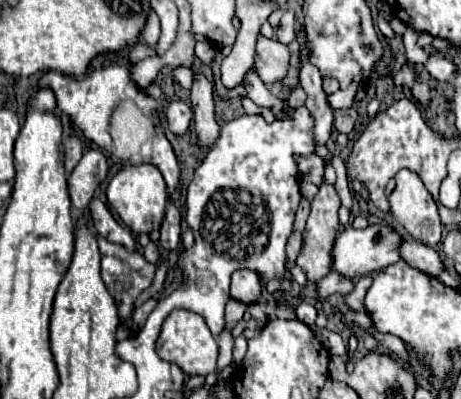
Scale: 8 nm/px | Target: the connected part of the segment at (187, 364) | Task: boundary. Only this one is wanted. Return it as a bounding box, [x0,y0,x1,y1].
[156,308,218,374]

